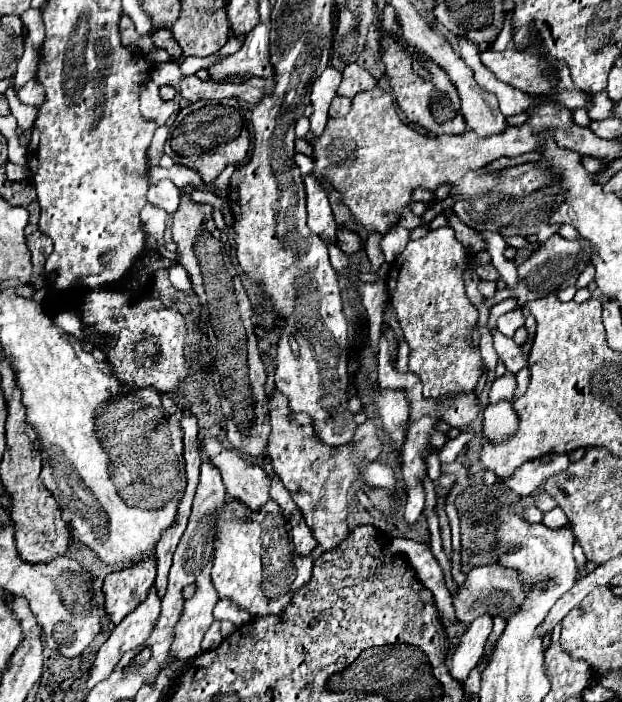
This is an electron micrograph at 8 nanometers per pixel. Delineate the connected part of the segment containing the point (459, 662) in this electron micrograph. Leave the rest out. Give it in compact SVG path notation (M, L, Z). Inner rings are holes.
M481 615L463 633L453 653L453 665L451 665L451 677L457 679L459 683L465 683L471 669L479 663L485 651L485 643L491 635L491 627L493 627L491 615Z

